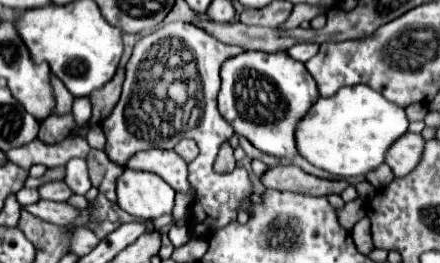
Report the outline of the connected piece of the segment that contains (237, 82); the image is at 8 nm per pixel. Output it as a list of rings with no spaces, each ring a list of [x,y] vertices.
[[[242,52],[222,64],[220,76],[222,88],[218,94],[218,110],[222,118],[232,124],[234,132],[248,138],[258,150],[270,156],[296,156],[296,126],[320,98],[316,82],[306,66],[286,52]]]

